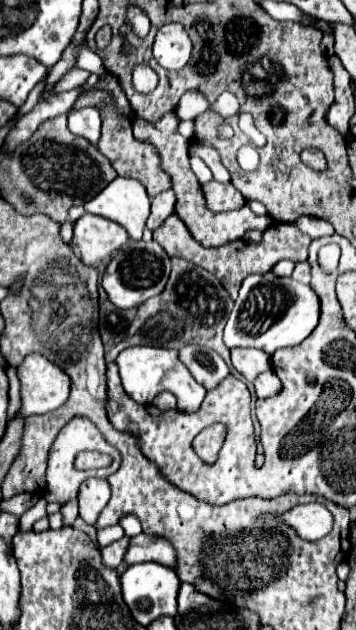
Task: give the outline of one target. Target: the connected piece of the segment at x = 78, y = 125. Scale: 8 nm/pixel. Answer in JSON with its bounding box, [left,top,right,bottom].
[68,107,102,144]

